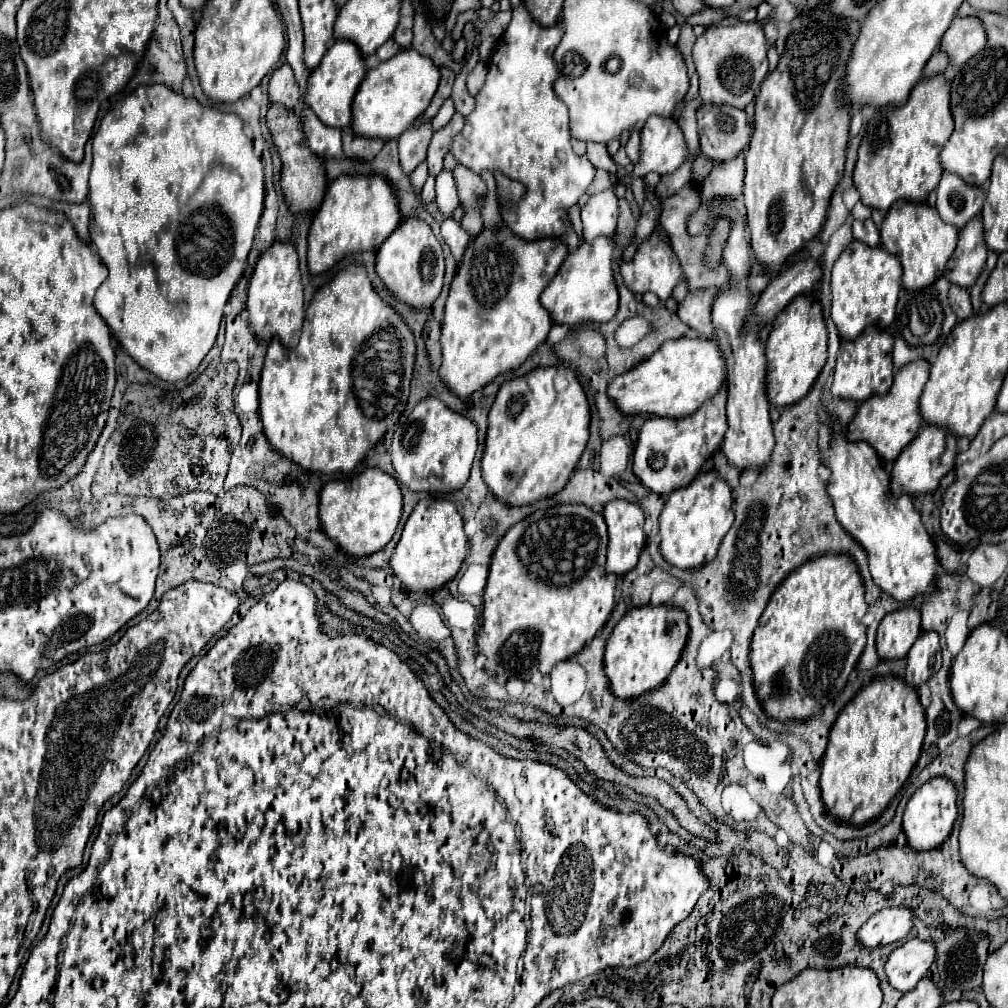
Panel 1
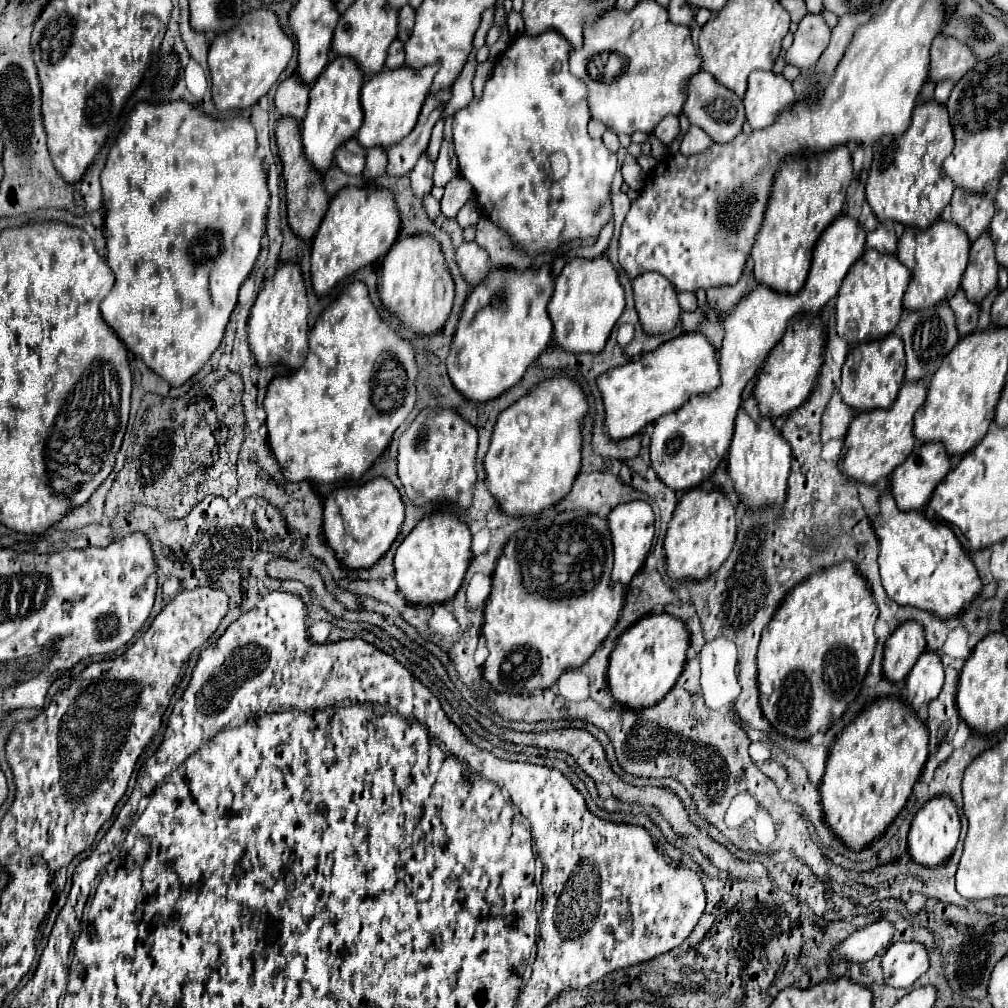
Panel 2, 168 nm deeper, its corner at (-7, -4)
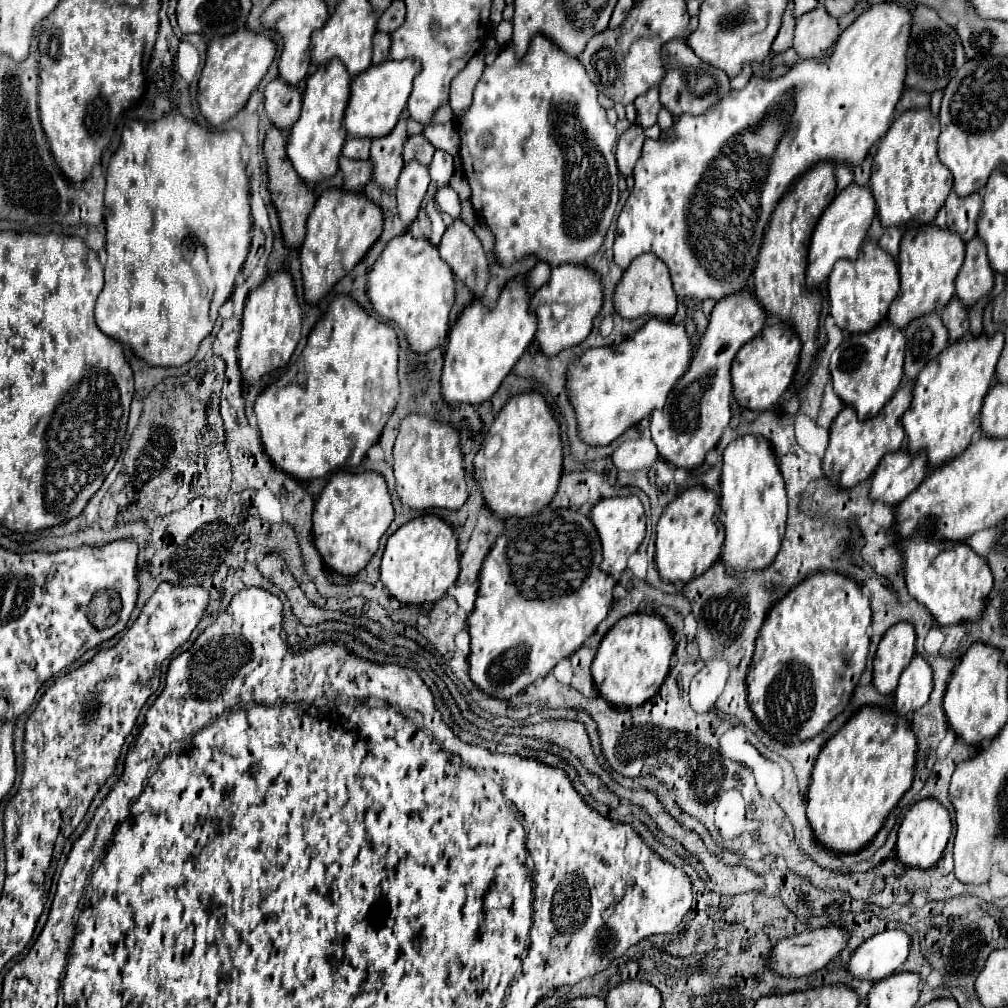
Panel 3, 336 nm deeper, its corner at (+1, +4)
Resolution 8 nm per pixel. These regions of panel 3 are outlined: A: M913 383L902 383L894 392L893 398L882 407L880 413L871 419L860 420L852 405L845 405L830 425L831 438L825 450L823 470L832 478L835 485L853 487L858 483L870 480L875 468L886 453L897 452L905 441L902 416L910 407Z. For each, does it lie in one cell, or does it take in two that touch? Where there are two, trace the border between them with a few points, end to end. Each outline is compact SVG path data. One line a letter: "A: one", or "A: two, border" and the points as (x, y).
A: one

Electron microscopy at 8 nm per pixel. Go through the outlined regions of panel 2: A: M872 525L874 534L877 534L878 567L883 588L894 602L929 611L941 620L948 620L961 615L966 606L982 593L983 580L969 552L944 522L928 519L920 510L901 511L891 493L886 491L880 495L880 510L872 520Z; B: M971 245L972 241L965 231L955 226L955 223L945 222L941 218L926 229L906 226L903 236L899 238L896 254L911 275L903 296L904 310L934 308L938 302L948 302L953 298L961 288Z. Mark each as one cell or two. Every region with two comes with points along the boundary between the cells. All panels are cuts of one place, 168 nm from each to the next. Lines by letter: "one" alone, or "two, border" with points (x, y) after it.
A: one
B: one

